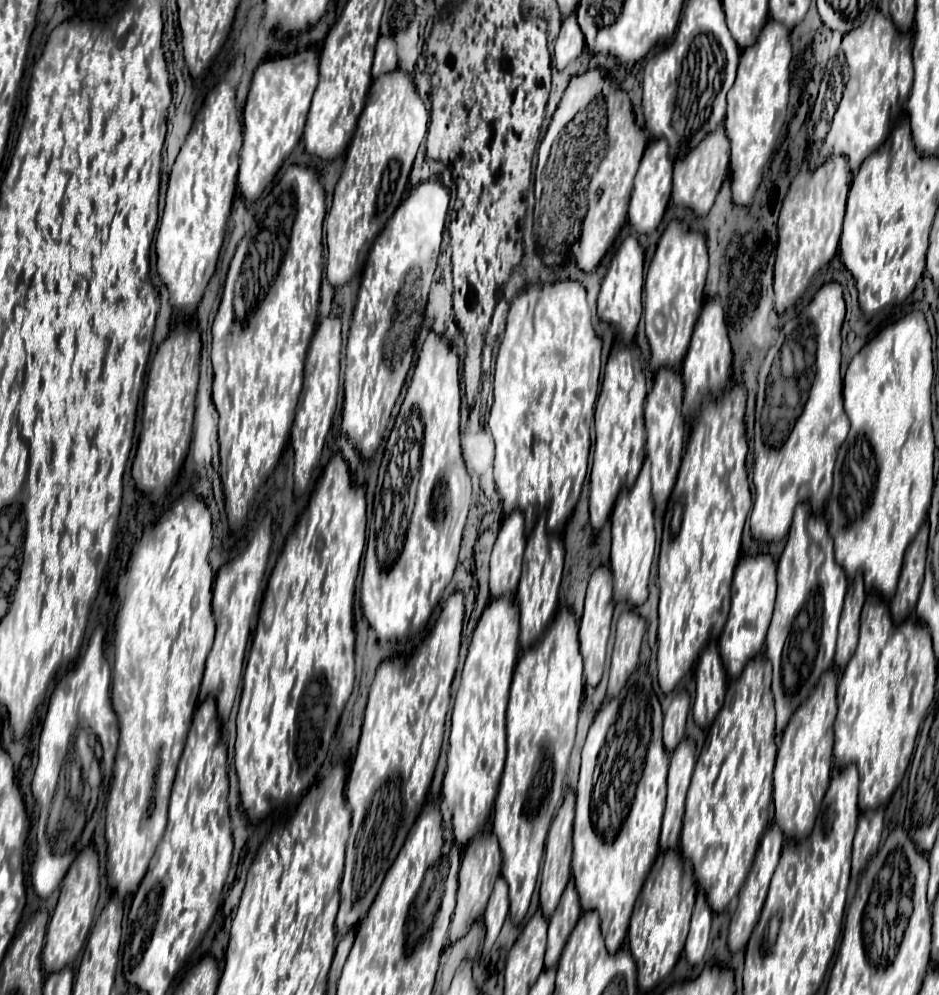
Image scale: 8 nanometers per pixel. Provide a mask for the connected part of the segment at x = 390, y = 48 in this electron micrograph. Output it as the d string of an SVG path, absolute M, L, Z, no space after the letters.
M379 37L373 61L373 79L377 79L383 73L393 73L395 69L397 69L395 41L391 37Z

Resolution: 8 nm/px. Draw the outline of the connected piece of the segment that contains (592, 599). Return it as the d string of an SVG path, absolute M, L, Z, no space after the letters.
M599 567L589 581L587 587L587 599L585 599L585 613L581 619L581 629L579 629L579 645L581 645L581 655L585 661L585 683L589 687L597 687L603 675L603 665L605 665L605 653L607 653L607 641L611 633L611 617L613 617L613 577L609 567Z

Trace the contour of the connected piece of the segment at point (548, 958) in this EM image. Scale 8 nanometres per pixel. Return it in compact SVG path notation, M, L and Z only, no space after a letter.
M569 881L557 911L549 919L549 943L547 943L547 953L545 953L545 969L557 967L563 947L565 947L571 931L575 929L579 917L581 917L579 895L577 895L573 881Z

